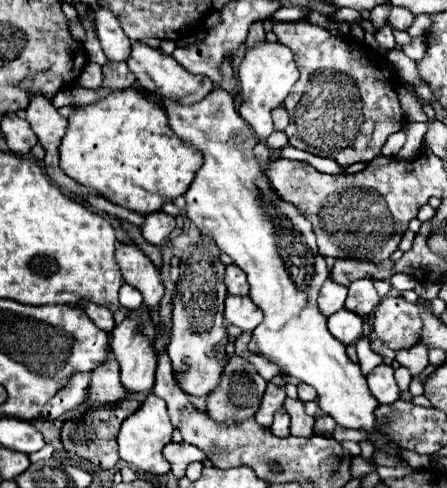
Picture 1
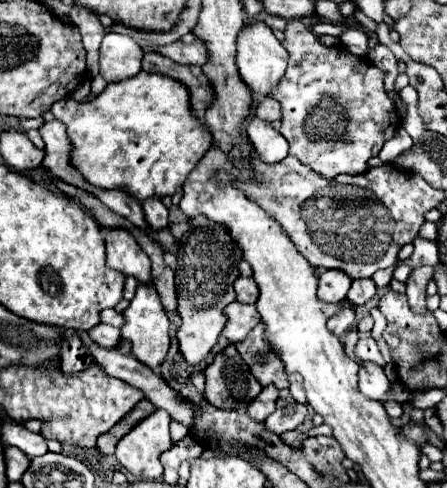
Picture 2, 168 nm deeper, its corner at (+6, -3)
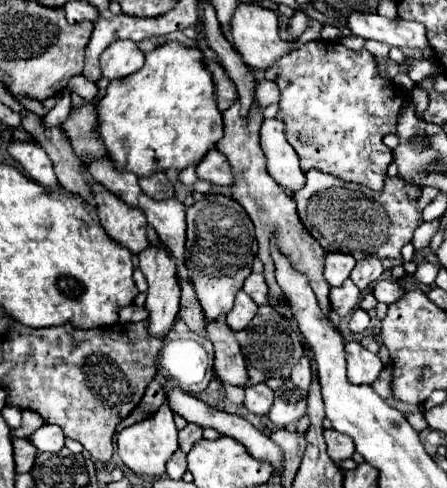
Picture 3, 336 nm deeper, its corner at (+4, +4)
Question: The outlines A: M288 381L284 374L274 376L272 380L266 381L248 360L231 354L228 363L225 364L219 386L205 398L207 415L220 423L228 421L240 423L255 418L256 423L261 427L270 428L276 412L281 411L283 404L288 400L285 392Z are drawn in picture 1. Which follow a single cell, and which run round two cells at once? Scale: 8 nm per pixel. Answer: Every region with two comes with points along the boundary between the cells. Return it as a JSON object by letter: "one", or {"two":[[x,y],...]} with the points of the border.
{"A":{"two":[[267,381],[259,407],[255,412],[255,417]]}}

